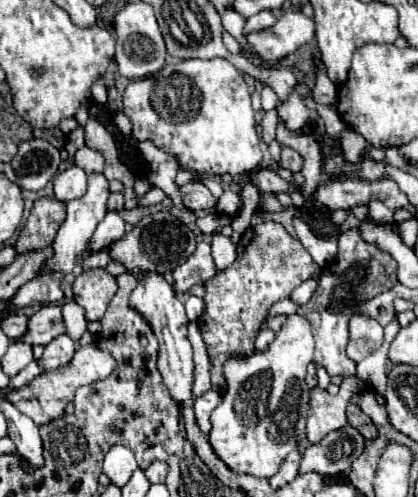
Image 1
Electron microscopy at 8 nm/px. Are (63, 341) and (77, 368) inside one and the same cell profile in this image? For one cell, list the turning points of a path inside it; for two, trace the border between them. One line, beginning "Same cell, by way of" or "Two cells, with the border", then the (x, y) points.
Two cells, with the border (44, 371), (49, 372), (49, 370), (55, 368), (62, 368), (64, 365), (67, 365), (72, 360), (72, 357), (74, 357), (78, 346)

